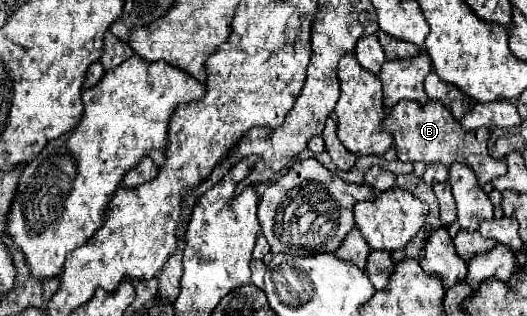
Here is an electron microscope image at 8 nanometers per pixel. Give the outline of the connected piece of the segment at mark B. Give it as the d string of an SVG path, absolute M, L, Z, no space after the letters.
M402 100L392 110L388 110L384 128L394 134L394 146L398 150L400 162L424 162L424 164L442 162L446 166L454 162L464 162L474 168L478 182L482 186L506 172L506 160L494 160L488 154L486 144L490 138L490 130L486 128L478 128L472 132L464 130L442 102L428 100L426 104L418 104L416 100Z

